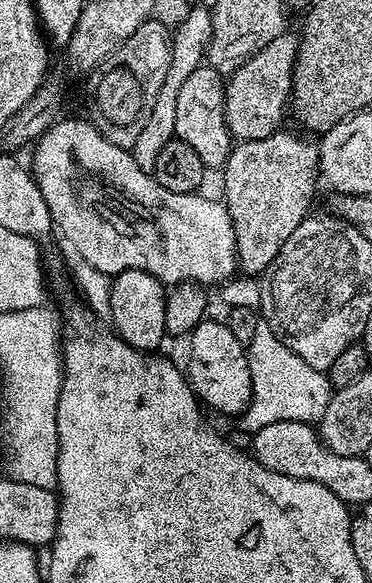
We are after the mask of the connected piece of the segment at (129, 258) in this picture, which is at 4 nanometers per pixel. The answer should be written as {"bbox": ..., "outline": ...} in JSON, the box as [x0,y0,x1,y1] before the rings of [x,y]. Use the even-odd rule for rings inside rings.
{"bbox":[33,117,238,287],"outline":[[[69,117],[66,121],[54,121],[49,130],[37,138],[33,151],[33,180],[47,203],[56,232],[61,232],[73,248],[72,252],[87,259],[95,271],[110,275],[128,269],[147,271],[166,287],[181,281],[197,281],[212,287],[230,280],[238,272],[235,229],[224,204],[220,200],[200,197],[197,191],[172,194],[164,190],[150,170],[135,163],[130,150],[115,147],[115,143],[108,141],[88,120],[76,121]]]}

